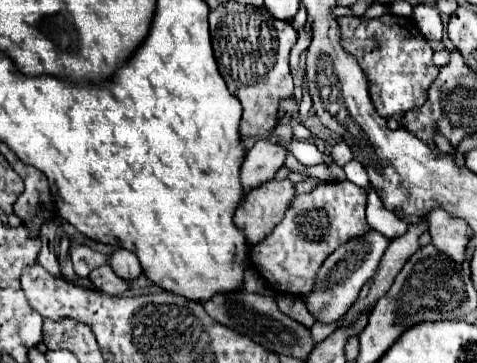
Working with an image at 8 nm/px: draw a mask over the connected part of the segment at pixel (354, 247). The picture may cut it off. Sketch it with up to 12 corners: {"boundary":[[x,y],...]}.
{"boundary":[[376,230],[330,254],[304,298],[336,322],[376,272],[388,238]]}

